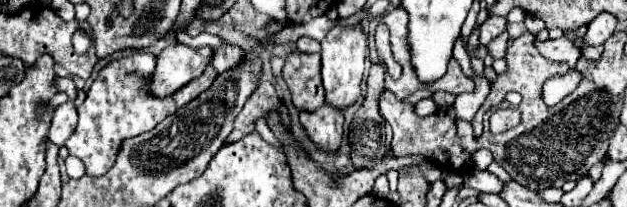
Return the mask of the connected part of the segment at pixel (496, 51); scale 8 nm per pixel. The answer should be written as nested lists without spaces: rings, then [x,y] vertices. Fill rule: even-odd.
[[[504,31],[502,35],[498,35],[494,41],[488,43],[488,51],[494,55],[494,59],[500,59],[506,55],[506,47],[508,47],[508,33]]]

